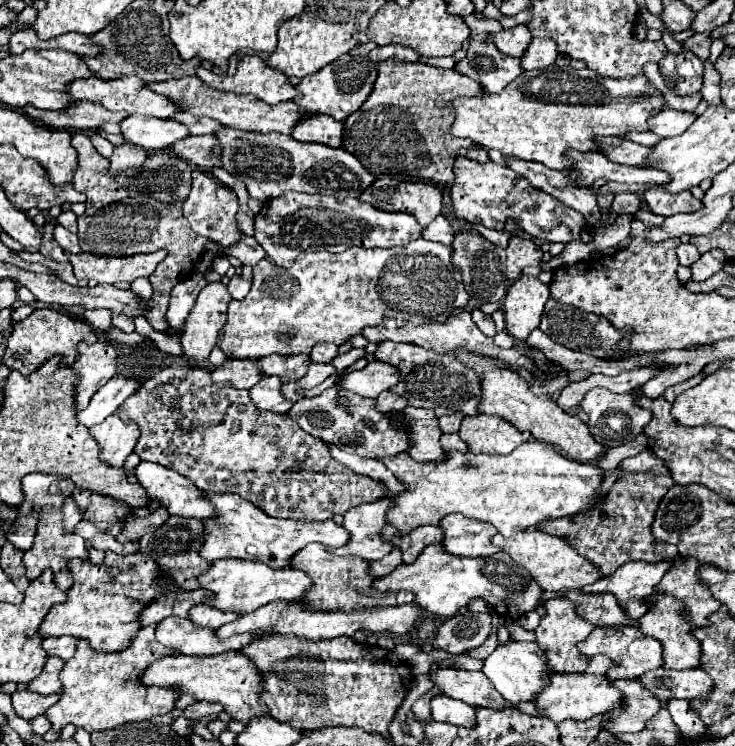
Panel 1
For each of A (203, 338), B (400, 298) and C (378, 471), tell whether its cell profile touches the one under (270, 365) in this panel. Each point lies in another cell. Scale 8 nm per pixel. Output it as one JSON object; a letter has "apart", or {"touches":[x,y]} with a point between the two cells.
{"A":"apart","B":{"touches":[283,356]},"C":"apart"}

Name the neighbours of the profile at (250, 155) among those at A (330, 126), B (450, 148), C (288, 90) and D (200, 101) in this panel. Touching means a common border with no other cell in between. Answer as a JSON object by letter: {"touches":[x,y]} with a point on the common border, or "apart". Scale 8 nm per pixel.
{"A":{"touches":[315,143]},"B":{"touches":[360,162]},"C":"apart","D":{"touches":[256,132]}}

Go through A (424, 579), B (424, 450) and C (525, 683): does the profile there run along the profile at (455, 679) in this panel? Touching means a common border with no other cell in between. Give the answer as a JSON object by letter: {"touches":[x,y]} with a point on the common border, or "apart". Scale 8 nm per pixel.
{"A":"apart","B":"apart","C":{"touches":[495,688]}}

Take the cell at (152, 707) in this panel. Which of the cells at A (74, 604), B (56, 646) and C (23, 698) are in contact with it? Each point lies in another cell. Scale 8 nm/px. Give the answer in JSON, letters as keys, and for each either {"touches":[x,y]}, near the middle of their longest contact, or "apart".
{"A":{"touches":[110,652]},"B":{"touches":[75,651]},"C":{"touches":[53,705]}}

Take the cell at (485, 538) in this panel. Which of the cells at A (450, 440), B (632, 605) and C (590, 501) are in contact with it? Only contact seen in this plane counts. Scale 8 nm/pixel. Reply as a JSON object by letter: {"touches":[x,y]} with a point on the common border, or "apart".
{"A":"apart","B":"apart","C":{"touches":[470,517]}}

